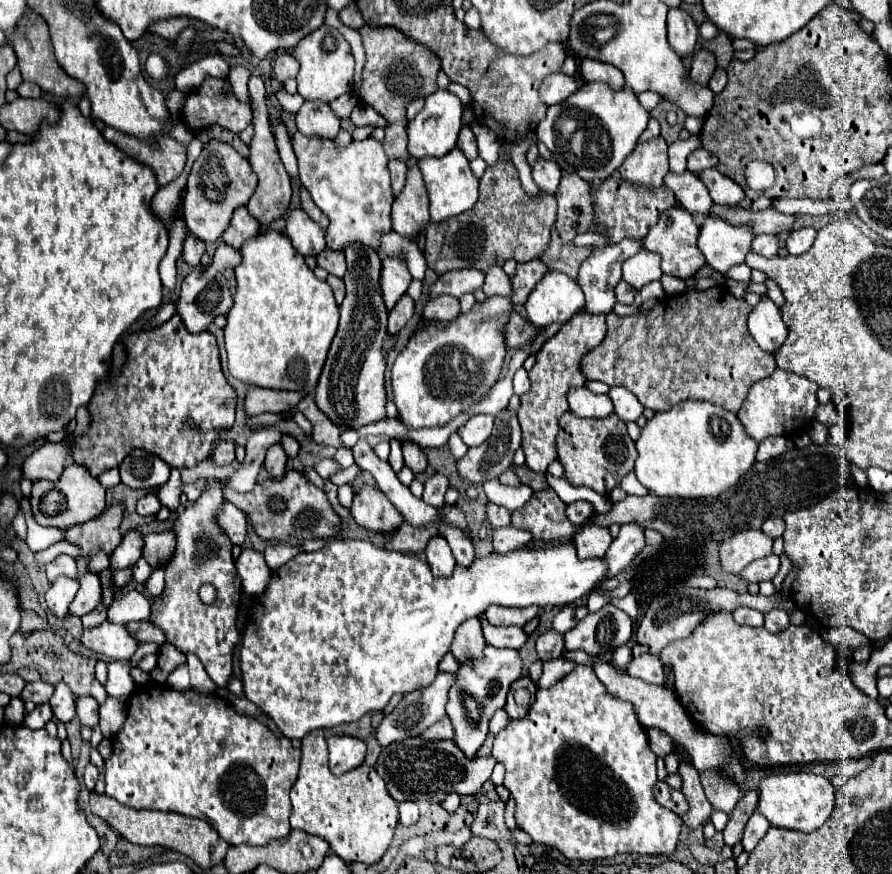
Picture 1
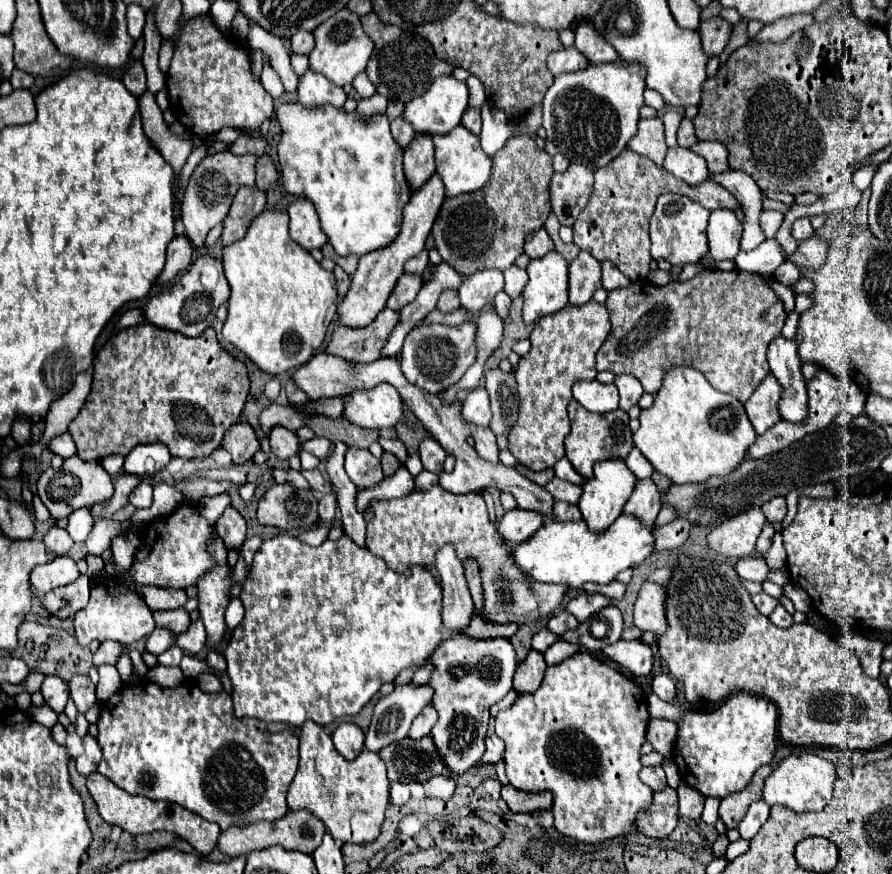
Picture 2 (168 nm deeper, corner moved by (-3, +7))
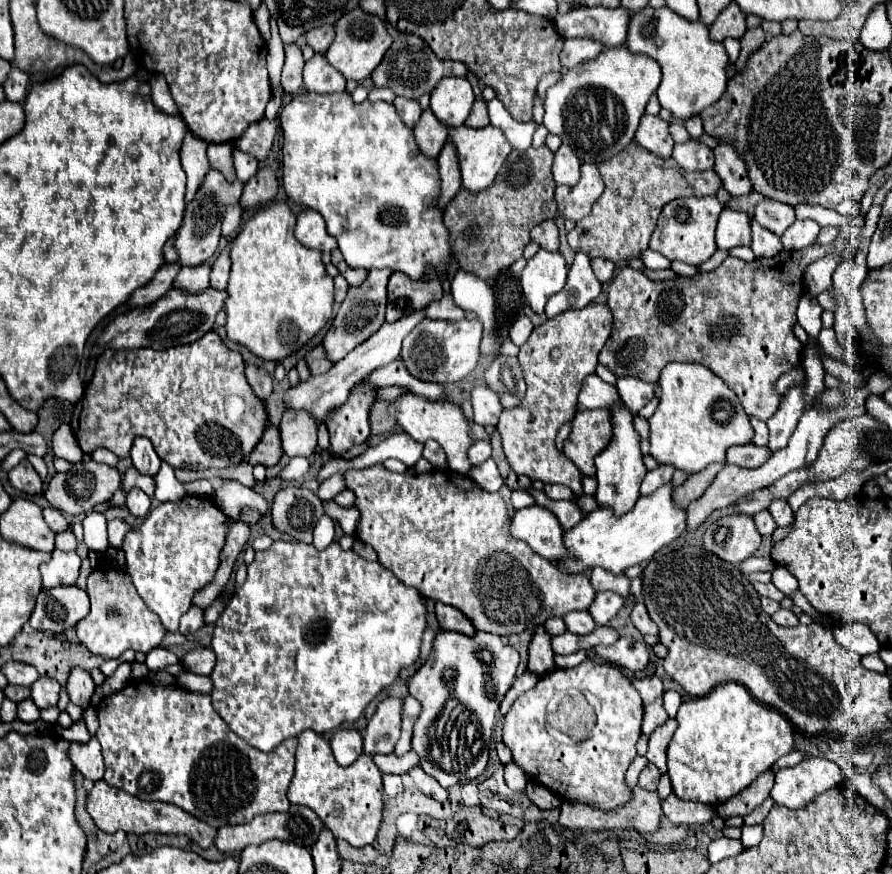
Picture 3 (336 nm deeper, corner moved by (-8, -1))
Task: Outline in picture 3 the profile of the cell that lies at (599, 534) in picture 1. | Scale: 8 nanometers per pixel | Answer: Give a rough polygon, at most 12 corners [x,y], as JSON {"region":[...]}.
{"region":[[610,407],[614,435],[598,453],[596,501],[622,515],[646,475],[636,413]]}

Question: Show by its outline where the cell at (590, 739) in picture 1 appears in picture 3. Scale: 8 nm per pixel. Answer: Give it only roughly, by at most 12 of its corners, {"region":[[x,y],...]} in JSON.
{"region":[[610,663],[554,669],[504,717],[532,781],[630,801],[642,699]]}

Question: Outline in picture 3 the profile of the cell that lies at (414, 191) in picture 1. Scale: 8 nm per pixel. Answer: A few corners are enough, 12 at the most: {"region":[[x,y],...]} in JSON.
{"region":[[424,109],[414,135],[420,151],[438,157],[448,127]]}

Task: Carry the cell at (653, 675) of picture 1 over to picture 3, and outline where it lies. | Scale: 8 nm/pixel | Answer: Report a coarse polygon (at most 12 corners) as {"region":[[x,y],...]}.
{"region":[[632,637],[594,651],[608,663],[642,671],[650,659],[648,647]]}

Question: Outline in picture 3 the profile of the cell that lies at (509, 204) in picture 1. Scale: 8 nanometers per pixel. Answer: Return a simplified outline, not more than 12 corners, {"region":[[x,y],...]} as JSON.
{"region":[[514,149],[444,223],[462,269],[496,277],[556,217],[554,153]]}

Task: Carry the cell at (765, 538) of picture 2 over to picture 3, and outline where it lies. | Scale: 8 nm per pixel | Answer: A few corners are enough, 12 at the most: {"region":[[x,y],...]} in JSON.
{"region":[[760,511],[754,523],[762,535],[772,535],[776,529],[768,511]]}

